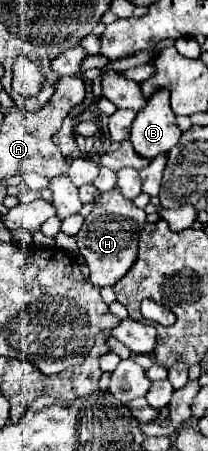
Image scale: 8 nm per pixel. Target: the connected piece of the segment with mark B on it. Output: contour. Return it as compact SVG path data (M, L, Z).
M156 91L146 107L136 115L132 123L130 141L134 151L144 159L154 159L168 153L180 139L180 129L176 127L176 117L170 109L168 91Z

